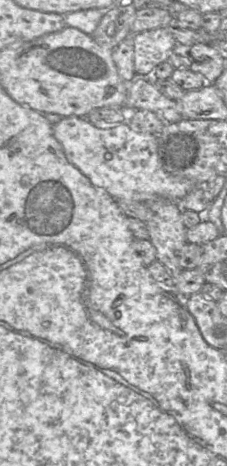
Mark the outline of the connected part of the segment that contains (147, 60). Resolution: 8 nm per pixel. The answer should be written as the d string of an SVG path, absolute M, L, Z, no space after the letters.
M165 27L154 28L132 35L134 42L134 71L152 75L155 67L168 61L177 44L172 33Z

